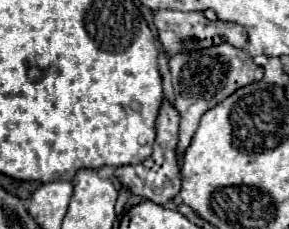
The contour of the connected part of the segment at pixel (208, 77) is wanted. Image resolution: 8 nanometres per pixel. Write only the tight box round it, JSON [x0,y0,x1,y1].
[170,43,264,159]

